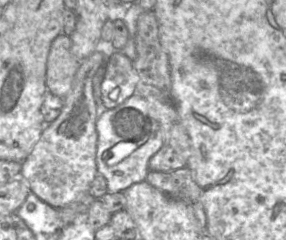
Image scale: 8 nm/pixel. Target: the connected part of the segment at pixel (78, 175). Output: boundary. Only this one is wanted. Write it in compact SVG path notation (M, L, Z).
M107 46L94 51L81 61L70 92L63 98L59 116L46 124L40 139L21 163L21 174L31 192L53 208L65 207L89 192L97 172L97 106L93 96L93 78L105 64Z

